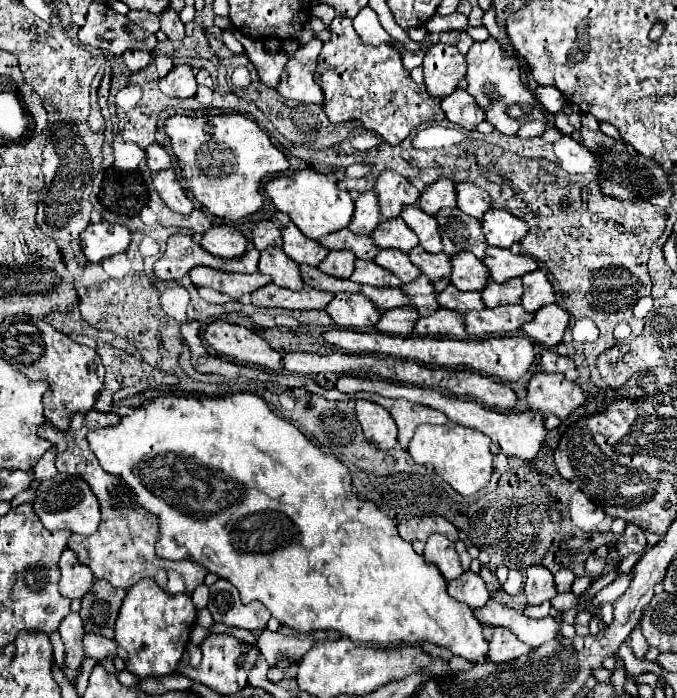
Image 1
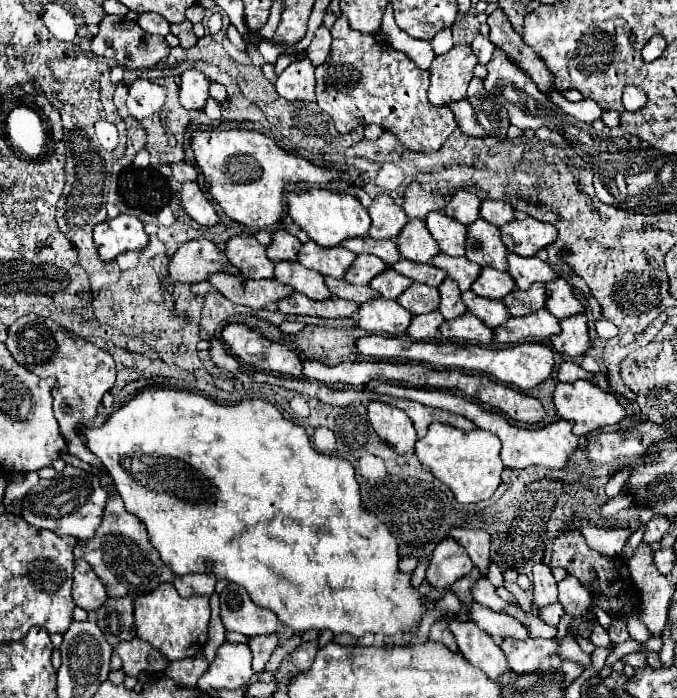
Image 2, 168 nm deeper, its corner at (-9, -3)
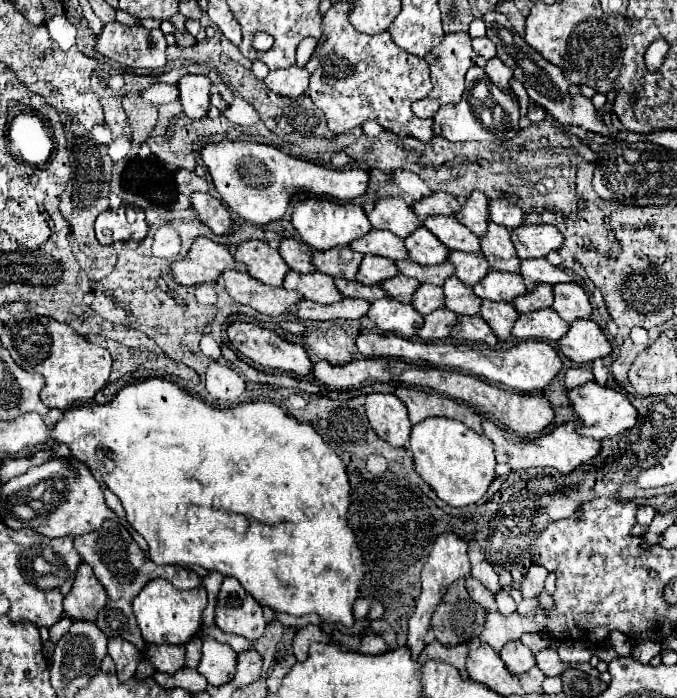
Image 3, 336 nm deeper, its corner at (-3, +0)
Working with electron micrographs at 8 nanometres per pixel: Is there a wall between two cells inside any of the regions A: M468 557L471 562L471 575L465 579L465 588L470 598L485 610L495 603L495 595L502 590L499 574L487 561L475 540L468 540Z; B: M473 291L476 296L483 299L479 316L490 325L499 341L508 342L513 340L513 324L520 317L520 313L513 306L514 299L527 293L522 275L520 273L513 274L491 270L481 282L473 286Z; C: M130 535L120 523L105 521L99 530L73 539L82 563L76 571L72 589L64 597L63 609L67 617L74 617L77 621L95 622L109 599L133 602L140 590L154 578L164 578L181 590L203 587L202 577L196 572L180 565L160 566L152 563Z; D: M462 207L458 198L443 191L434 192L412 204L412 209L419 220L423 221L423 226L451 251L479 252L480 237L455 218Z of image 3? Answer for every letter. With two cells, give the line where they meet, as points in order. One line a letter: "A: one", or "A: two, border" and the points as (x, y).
A: two, border (470, 575), (475, 577), (494, 595)
B: two, border (483, 299), (498, 300), (512, 303)
C: two, border (82, 563), (85, 563), (91, 569), (109, 598)
D: two, border (454, 216), (434, 214), (428, 215), (422, 220)

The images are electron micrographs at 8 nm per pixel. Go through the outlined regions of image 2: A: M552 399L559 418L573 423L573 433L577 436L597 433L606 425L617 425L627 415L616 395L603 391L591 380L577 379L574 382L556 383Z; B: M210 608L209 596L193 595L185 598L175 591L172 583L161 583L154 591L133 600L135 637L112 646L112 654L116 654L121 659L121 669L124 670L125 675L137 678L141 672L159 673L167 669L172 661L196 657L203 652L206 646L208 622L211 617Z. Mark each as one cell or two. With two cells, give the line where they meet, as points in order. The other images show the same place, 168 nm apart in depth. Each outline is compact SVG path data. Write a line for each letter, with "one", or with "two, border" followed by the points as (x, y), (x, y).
A: one
B: two, border (135, 636), (145, 640), (169, 662)

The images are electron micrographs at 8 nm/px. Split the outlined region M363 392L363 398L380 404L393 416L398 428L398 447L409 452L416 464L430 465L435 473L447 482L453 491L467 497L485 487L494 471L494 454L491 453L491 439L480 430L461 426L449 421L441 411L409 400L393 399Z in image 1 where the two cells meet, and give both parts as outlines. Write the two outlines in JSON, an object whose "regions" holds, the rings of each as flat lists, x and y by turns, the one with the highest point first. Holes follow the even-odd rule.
{"regions":[[[363,392,363,398,380,404,393,416,398,428,398,447,406,450,414,436,415,429,421,424,445,425,449,419,441,411,409,400,393,399]],[[449,421,445,425,421,424,415,429,407,452,416,464,430,465,435,473,447,482,453,491,467,497,485,487,494,471,494,454,490,450,491,439,480,430]]]}

